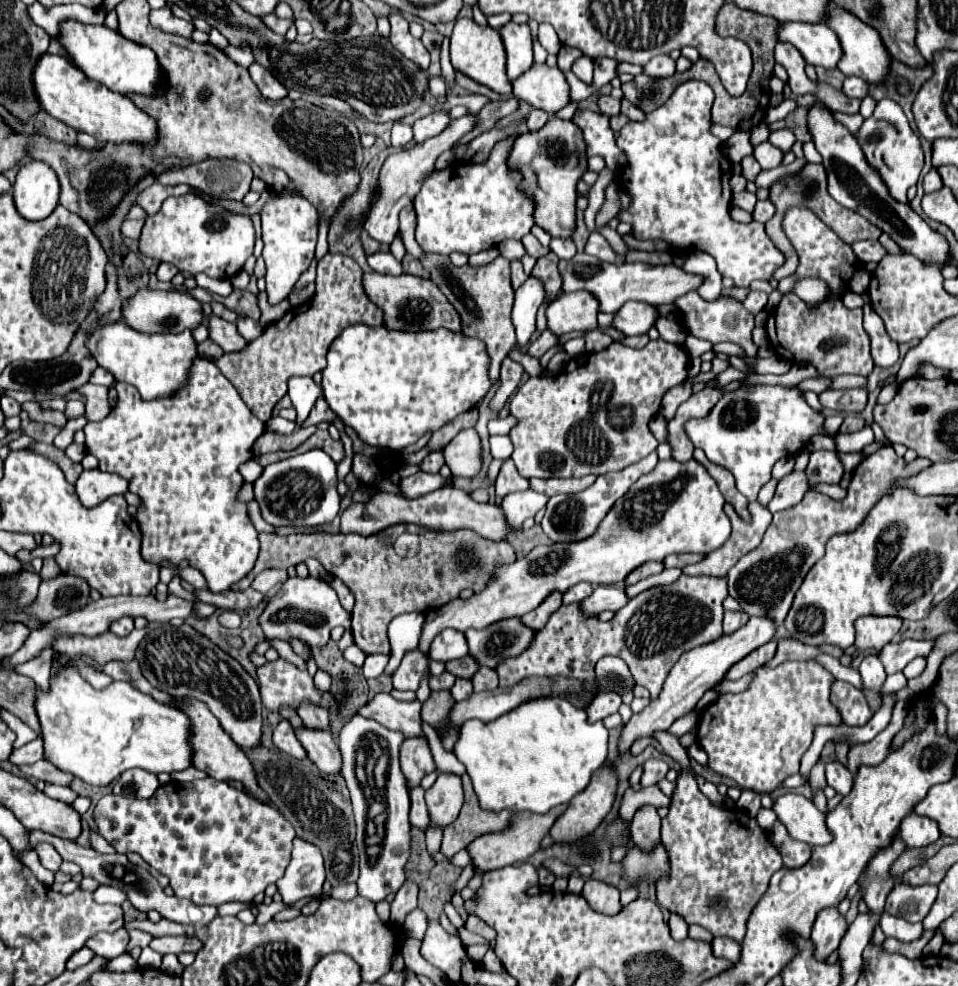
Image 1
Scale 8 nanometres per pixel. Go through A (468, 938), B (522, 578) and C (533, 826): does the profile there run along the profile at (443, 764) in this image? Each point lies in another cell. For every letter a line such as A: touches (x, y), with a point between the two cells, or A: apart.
A: apart
B: apart
C: apart

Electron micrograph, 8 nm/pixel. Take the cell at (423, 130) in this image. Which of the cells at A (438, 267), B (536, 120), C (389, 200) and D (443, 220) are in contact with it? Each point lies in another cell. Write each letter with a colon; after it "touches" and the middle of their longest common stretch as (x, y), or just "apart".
A: apart
B: apart
C: touches (434, 136)
D: apart

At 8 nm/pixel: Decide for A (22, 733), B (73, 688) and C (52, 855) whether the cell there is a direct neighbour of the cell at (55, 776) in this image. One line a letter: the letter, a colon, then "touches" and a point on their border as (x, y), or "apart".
A: apart
B: touches (58, 768)
C: apart

